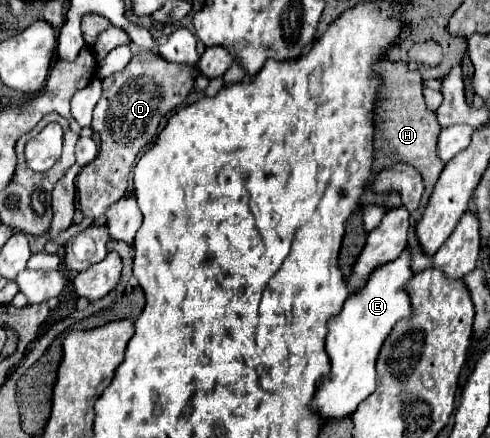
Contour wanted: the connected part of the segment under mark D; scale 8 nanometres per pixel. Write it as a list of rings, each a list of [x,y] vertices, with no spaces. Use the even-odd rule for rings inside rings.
[[[153,52],[133,54],[131,62],[123,70],[111,74],[109,78],[103,78],[103,96],[101,96],[101,102],[93,110],[93,124],[91,124],[91,128],[101,138],[99,154],[93,162],[83,166],[79,176],[77,176],[79,206],[81,206],[85,216],[97,218],[97,216],[105,214],[111,204],[115,204],[119,198],[125,196],[125,192],[129,188],[129,172],[133,168],[135,158],[141,154],[141,150],[145,150],[153,144],[161,120],[165,118],[165,114],[169,114],[171,110],[175,110],[177,106],[181,106],[185,102],[187,94],[193,88],[193,82],[195,82],[195,68],[193,66],[167,62],[165,58],[161,58],[159,54],[153,54]]]

